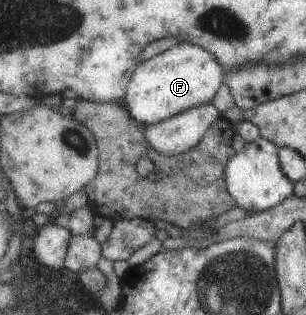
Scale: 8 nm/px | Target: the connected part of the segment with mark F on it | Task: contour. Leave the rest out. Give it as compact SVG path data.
M178 42L162 53L137 63L120 102L131 118L147 127L185 109L210 104L216 89L223 83L223 71L221 65L204 48Z

